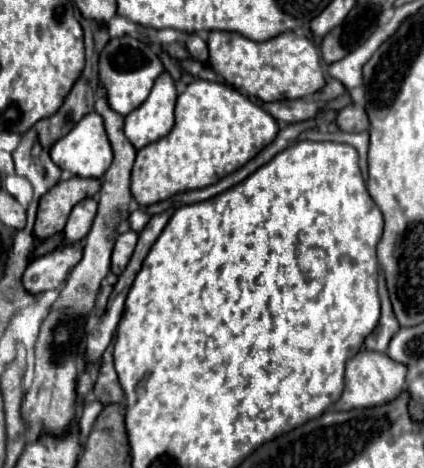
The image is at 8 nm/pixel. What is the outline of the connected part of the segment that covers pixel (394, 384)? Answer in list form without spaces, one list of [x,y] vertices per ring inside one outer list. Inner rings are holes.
[[[362,348],[346,364],[346,388],[340,396],[340,400],[334,404],[334,410],[346,412],[346,410],[354,410],[354,408],[372,408],[378,404],[388,404],[390,400],[398,398],[400,392],[404,390],[404,378],[406,378],[404,364],[390,360],[388,354]]]

